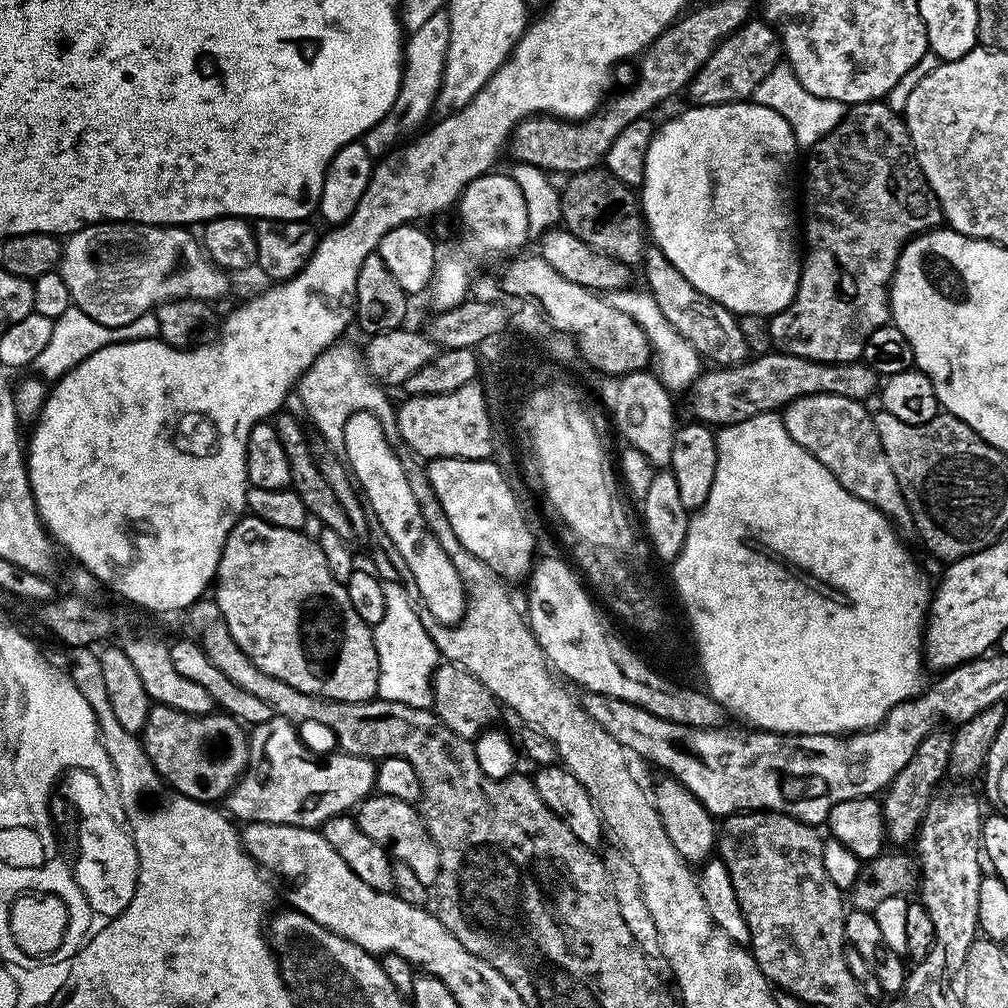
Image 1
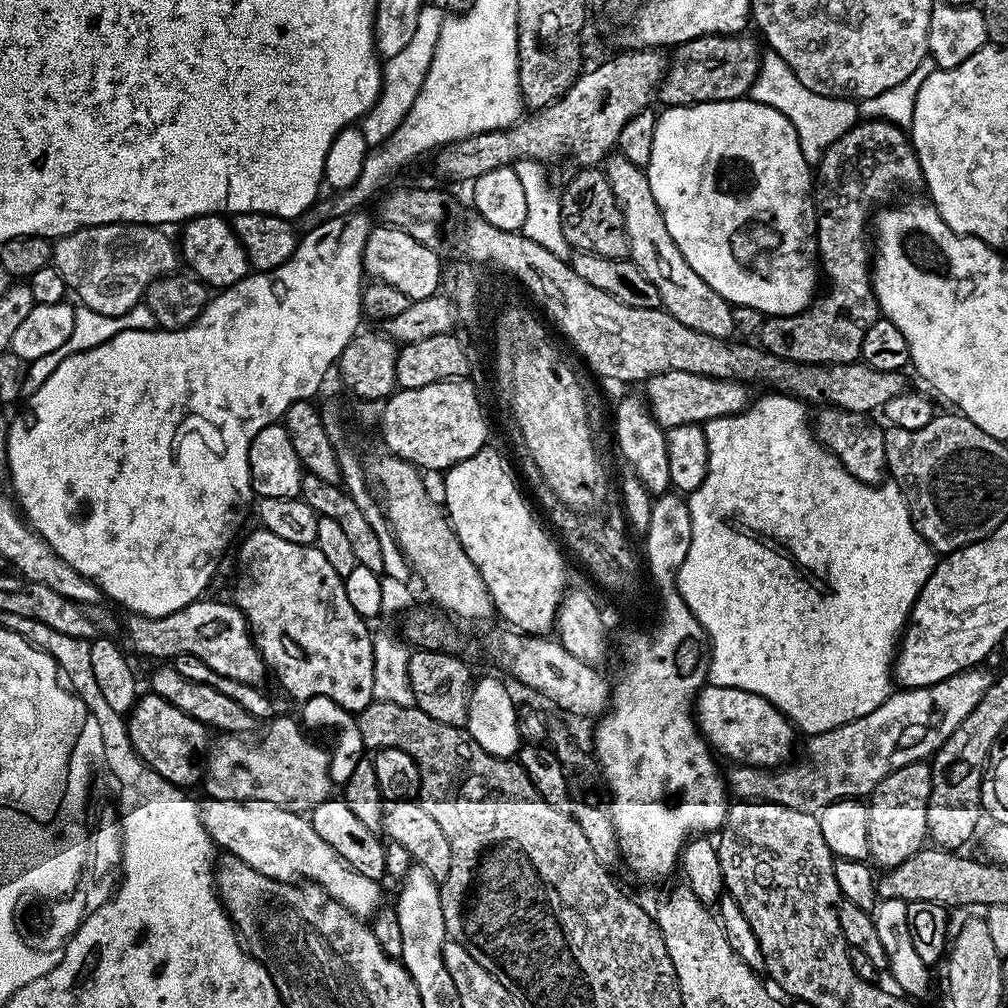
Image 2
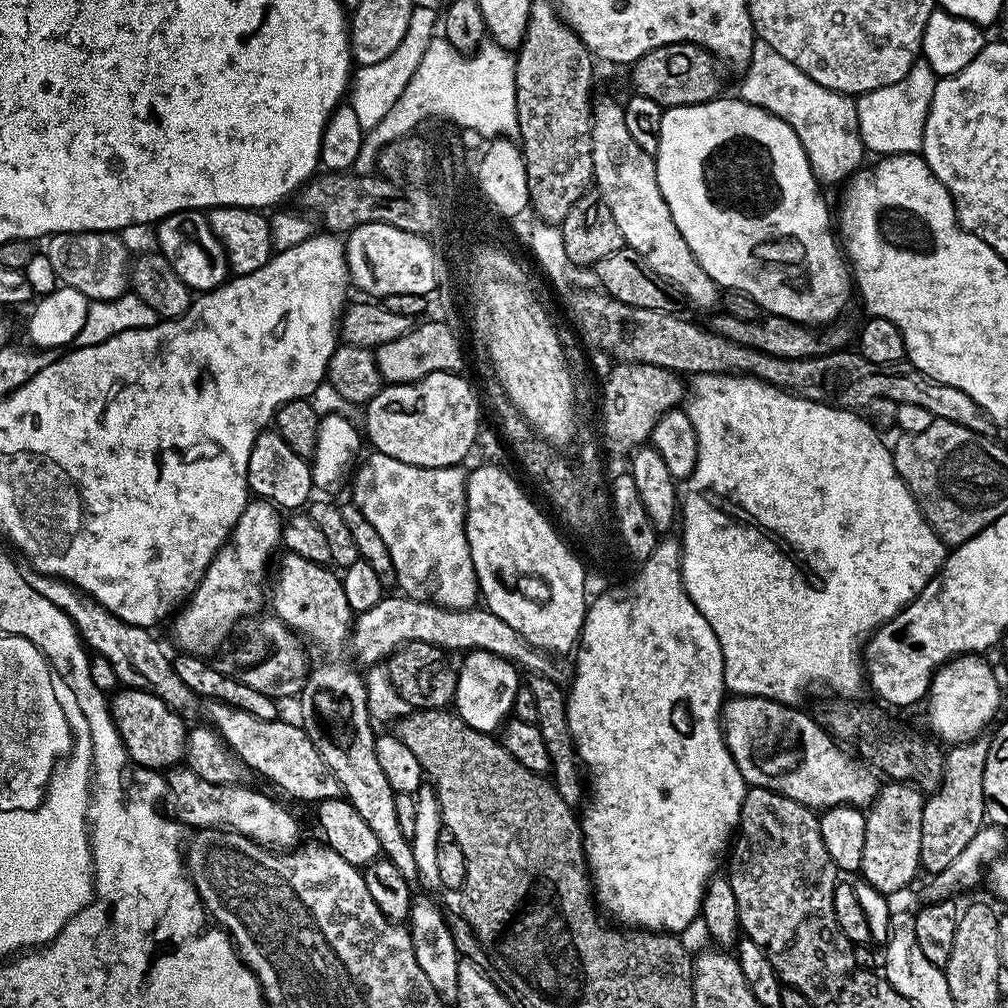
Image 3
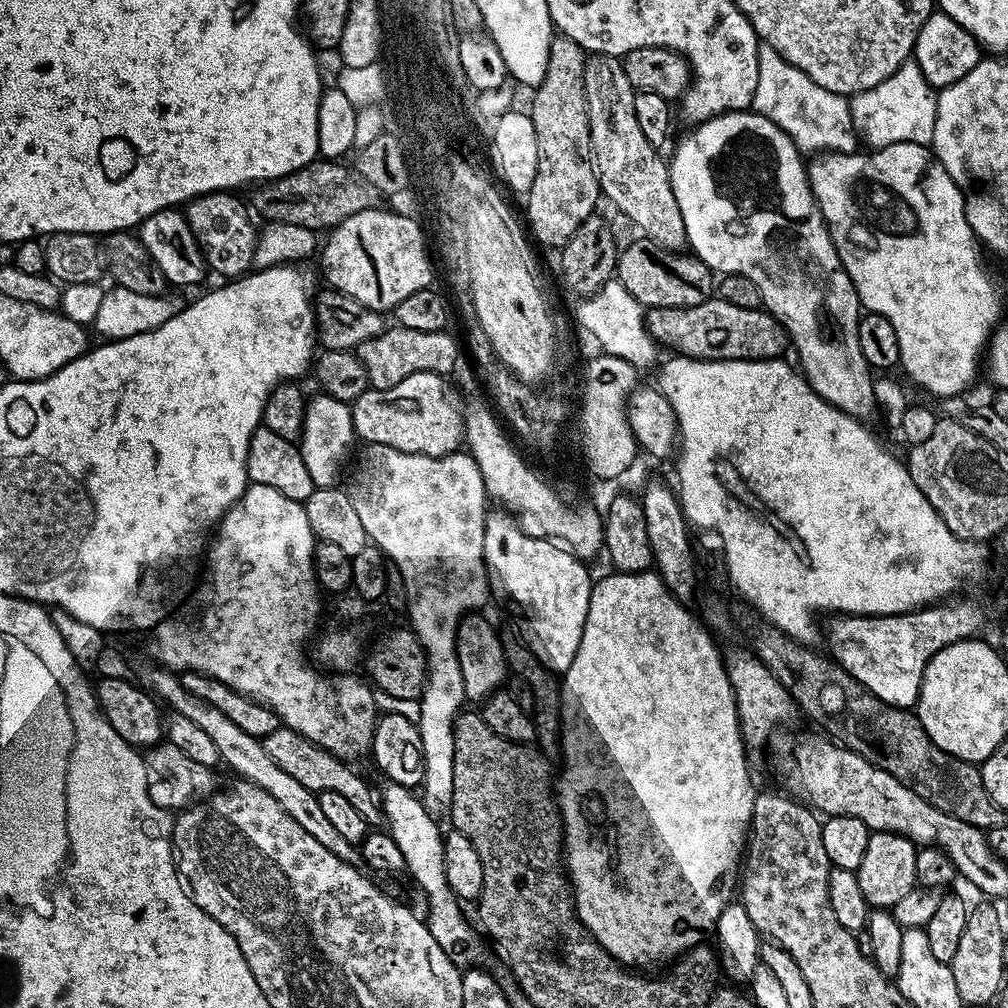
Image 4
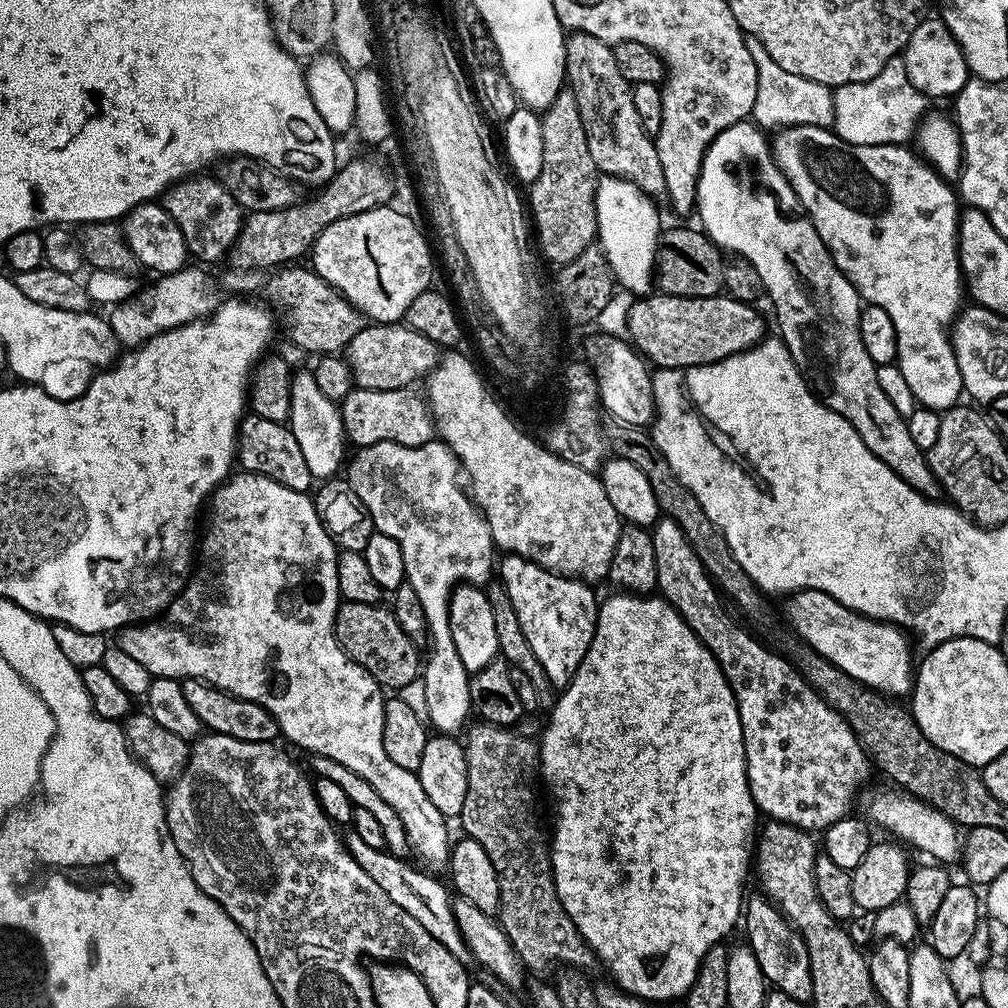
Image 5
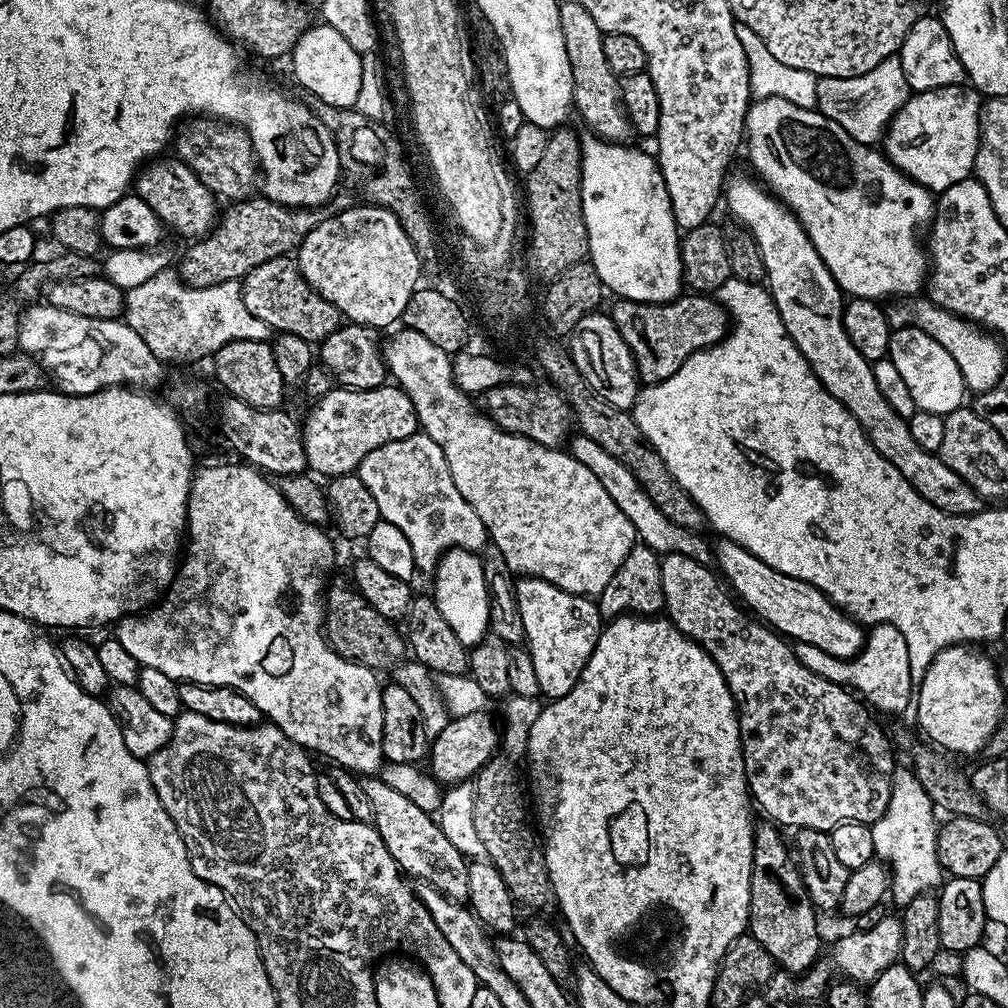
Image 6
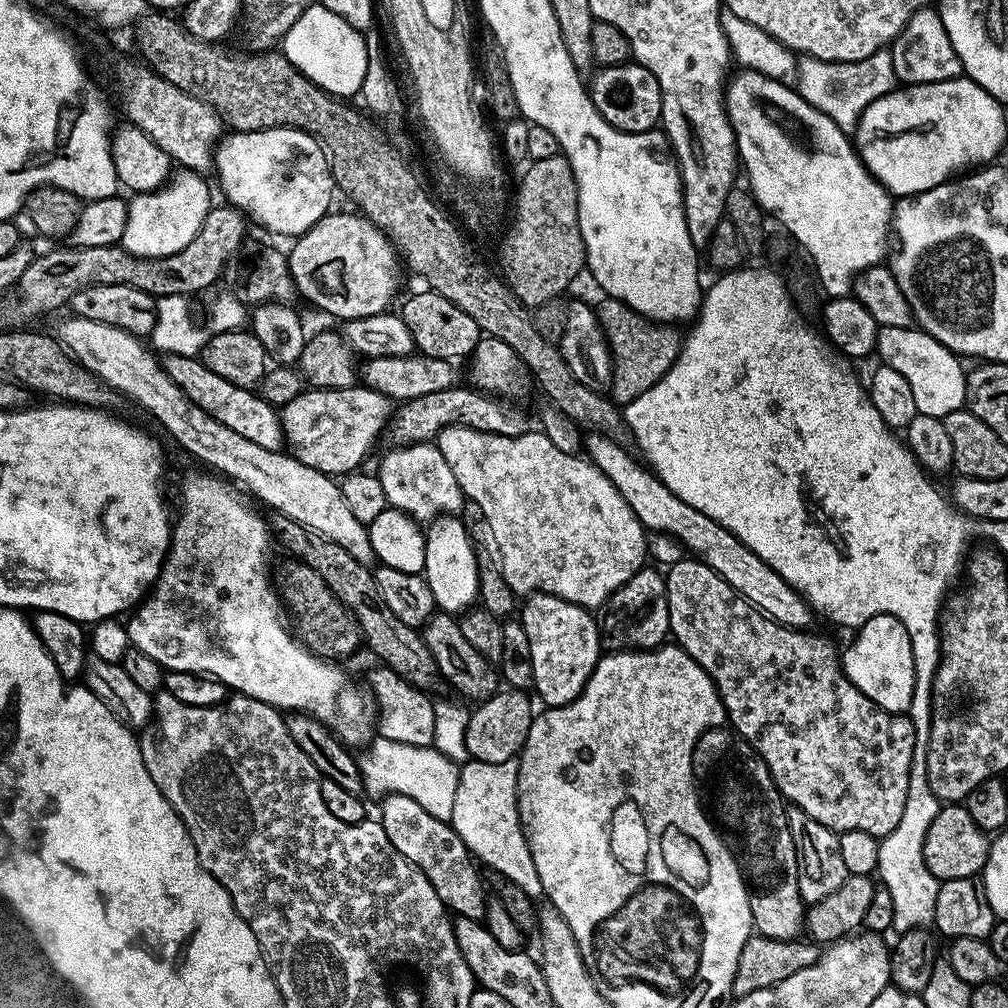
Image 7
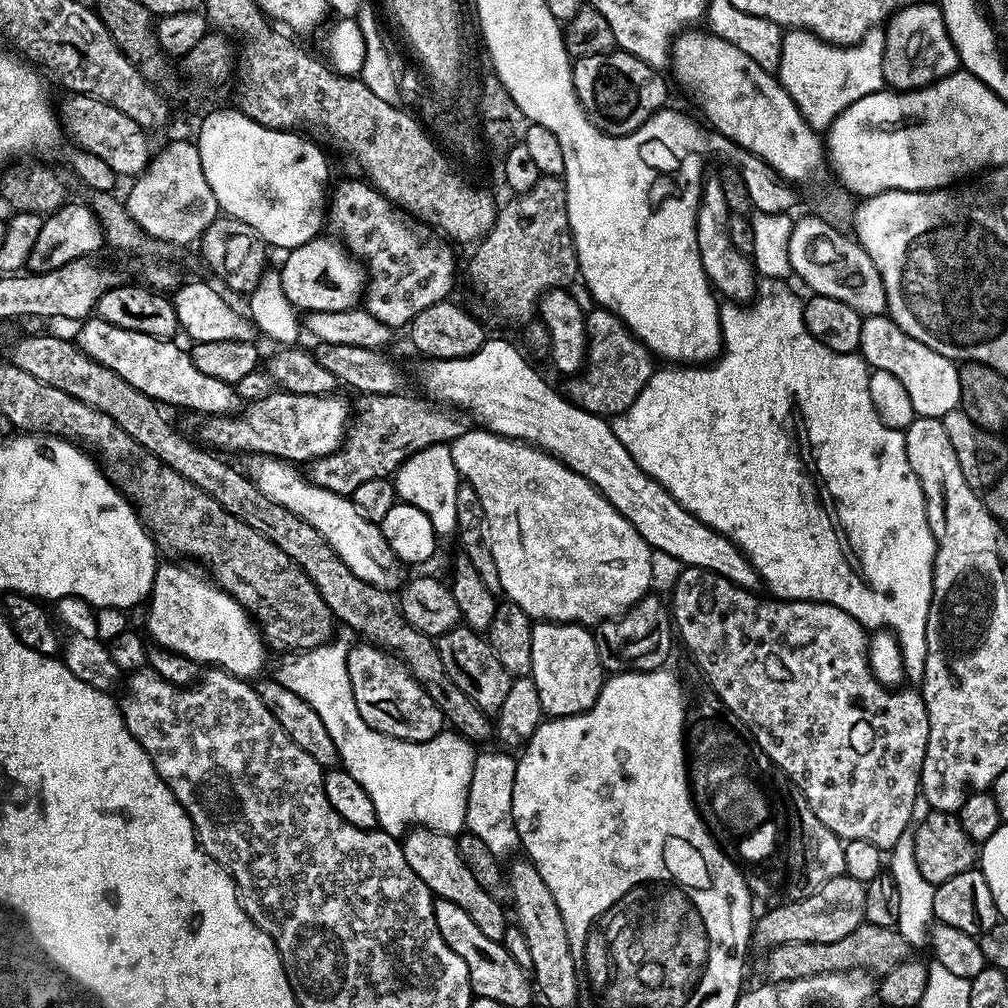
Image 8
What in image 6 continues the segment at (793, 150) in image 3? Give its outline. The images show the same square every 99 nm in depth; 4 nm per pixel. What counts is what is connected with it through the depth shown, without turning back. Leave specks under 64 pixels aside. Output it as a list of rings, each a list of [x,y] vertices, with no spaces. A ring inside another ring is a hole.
[[[740,176],[733,184],[731,181],[726,188],[726,204],[728,200],[729,210],[745,224],[741,225],[748,235],[756,240],[764,263],[766,287],[772,293],[772,301],[776,303],[778,314],[794,346],[798,346],[798,350],[808,359],[808,365],[814,370],[826,391],[834,394],[834,398],[838,398],[838,402],[842,402],[842,406],[846,406],[846,410],[854,414],[854,418],[863,426],[874,450],[878,450],[878,454],[882,454],[882,458],[886,458],[886,462],[890,462],[894,470],[898,470],[898,474],[902,474],[902,478],[906,478],[906,482],[910,482],[910,486],[914,486],[914,490],[918,490],[922,498],[926,498],[926,502],[938,506],[938,510],[951,512],[953,516],[977,515],[982,508],[981,496],[961,476],[954,474],[954,470],[950,470],[950,466],[946,466],[946,462],[942,462],[937,453],[928,452],[922,446],[918,446],[918,442],[914,442],[914,434],[910,434],[907,419],[896,414],[894,408],[882,396],[882,391],[878,390],[873,365],[856,349],[854,342],[850,342],[844,329],[845,293],[841,292],[840,287],[834,282],[830,270],[826,270],[826,262],[822,262],[818,250],[814,250],[814,242],[810,242],[804,227],[771,192],[761,187],[755,179],[752,180]]]

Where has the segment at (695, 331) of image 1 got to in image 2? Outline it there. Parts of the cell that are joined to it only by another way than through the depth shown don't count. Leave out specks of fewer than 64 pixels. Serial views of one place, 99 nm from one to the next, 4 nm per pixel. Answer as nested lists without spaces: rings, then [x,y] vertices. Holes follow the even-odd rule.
[[[619,154],[609,155],[603,169],[614,190],[614,198],[622,210],[630,259],[639,266],[642,274],[646,274],[646,278],[650,278],[650,282],[654,282],[664,311],[678,318],[682,326],[698,330],[698,334],[710,334],[719,340],[731,337],[734,332],[733,305],[714,290],[710,290],[710,286],[706,286],[706,282],[702,282],[702,278],[698,278],[694,270],[690,270],[690,262],[682,258],[682,250],[674,246],[674,238],[670,238],[670,230],[666,230],[662,210],[658,210],[658,202],[654,202],[654,194],[650,194],[647,171],[634,166],[634,162]]]

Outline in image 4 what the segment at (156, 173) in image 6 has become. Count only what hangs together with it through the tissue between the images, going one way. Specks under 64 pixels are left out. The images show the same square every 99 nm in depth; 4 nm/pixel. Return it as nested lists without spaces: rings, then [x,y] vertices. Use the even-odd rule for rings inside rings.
[[[231,191],[207,192],[201,196],[196,196],[193,200],[189,200],[186,205],[188,225],[202,250],[205,265],[212,272],[217,272],[223,276],[223,278],[239,278],[252,268],[252,259],[254,258],[254,250],[258,239],[258,228],[257,225],[252,225],[254,216],[249,205],[245,201],[244,205],[236,196],[239,195],[233,194]]]

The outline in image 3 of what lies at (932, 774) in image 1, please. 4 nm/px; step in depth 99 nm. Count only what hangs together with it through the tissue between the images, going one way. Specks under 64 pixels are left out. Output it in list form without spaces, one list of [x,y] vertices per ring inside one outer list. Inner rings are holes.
[[[888,782],[866,812],[866,843],[862,845],[859,875],[874,890],[885,894],[900,892],[921,871],[922,810],[926,796],[914,784]]]

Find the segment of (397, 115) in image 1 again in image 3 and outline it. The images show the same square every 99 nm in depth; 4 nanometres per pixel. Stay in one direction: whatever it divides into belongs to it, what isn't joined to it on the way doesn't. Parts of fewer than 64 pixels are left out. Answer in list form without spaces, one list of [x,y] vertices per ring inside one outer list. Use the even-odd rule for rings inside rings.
[[[413,7],[410,26],[406,26],[406,38],[398,42],[397,48],[387,58],[382,58],[382,62],[362,64],[355,69],[350,80],[350,107],[358,118],[358,126],[365,130],[373,128],[382,122],[382,118],[386,118],[386,114],[390,114],[390,109],[394,107],[394,102],[398,102],[402,90],[406,90],[406,82],[414,78],[414,70],[418,70],[418,62],[422,62],[422,54],[426,54],[426,46],[430,46],[437,28],[438,14],[436,18],[434,9]]]

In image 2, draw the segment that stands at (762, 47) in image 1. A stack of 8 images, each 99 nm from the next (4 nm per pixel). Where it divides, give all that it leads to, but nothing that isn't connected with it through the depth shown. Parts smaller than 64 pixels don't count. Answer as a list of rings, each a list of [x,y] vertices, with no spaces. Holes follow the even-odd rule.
[[[748,35],[699,36],[685,44],[675,45],[673,52],[676,53],[667,61],[664,81],[658,89],[659,103],[681,108],[691,104],[745,99],[758,76],[762,55],[761,41],[755,35]]]

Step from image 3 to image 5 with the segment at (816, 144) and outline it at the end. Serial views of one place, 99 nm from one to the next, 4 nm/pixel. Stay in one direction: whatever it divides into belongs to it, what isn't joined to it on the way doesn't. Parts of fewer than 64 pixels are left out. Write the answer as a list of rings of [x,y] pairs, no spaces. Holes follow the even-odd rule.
[[[748,36],[747,42],[750,58],[754,58],[754,66],[758,70],[758,94],[754,98],[751,119],[764,130],[802,126],[832,128],[835,121],[833,89],[827,84],[819,84],[810,78],[782,70],[782,66],[778,66],[778,62],[766,54],[766,46],[757,36]]]

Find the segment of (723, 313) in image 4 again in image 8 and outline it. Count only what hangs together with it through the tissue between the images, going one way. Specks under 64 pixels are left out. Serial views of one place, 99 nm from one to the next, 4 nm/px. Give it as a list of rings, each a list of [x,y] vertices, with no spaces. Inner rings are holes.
[[[596,306],[593,309],[584,318],[588,335],[584,366],[569,379],[572,381],[568,384],[566,395],[572,403],[590,414],[615,418],[634,406],[634,398],[638,398],[646,382],[650,382],[654,357],[651,350],[609,308]]]

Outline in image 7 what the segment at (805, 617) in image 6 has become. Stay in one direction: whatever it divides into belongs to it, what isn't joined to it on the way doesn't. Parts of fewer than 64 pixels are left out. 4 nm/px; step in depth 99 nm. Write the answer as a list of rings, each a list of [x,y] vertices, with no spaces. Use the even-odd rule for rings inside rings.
[[[603,434],[589,435],[586,440],[586,456],[602,474],[606,474],[606,478],[610,478],[618,494],[626,498],[626,506],[634,510],[645,529],[651,533],[664,532],[679,541],[695,559],[713,568],[736,591],[737,597],[750,601],[765,616],[772,617],[787,628],[804,630],[811,625],[808,623],[814,617],[813,609],[799,592],[790,587],[786,578],[782,578],[782,574],[766,566],[766,562],[762,562],[762,558],[758,558],[754,550],[750,550],[737,536],[730,534],[730,530],[714,522],[714,518],[682,502],[682,498],[670,491],[655,472],[643,463],[636,464],[635,458],[620,442]]]

